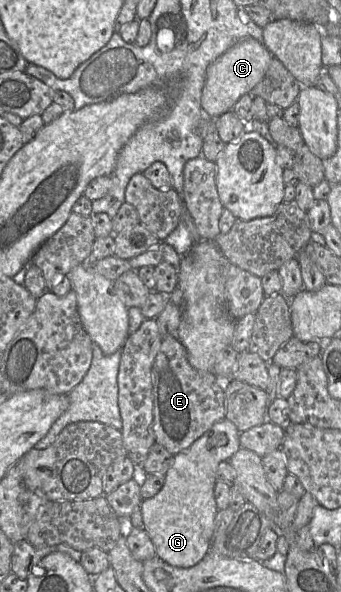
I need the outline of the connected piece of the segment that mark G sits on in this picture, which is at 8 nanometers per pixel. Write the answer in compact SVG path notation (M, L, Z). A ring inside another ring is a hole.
M222 419L190 447L174 455L162 489L154 497L142 501L143 528L153 542L156 555L167 564L190 568L211 550L219 511L214 496L217 467L240 448L240 431L230 420Z

